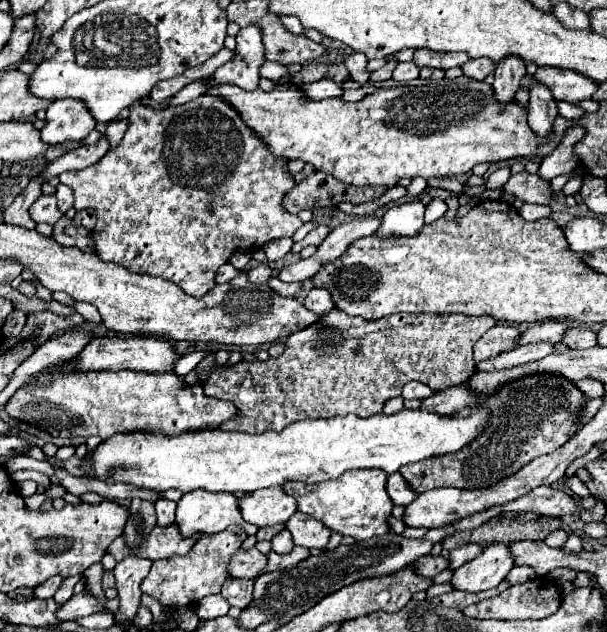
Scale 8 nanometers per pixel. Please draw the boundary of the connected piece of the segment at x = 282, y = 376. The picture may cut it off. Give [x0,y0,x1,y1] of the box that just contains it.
[202,311,496,431]

